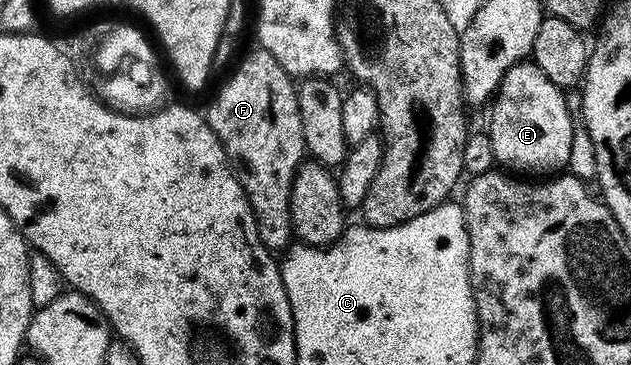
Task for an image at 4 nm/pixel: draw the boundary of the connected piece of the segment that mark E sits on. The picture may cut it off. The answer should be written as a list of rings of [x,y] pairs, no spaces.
[[[533,62],[516,64],[504,74],[493,108],[488,131],[495,161],[503,169],[518,174],[554,174],[569,165],[574,126],[563,89],[548,82]]]

